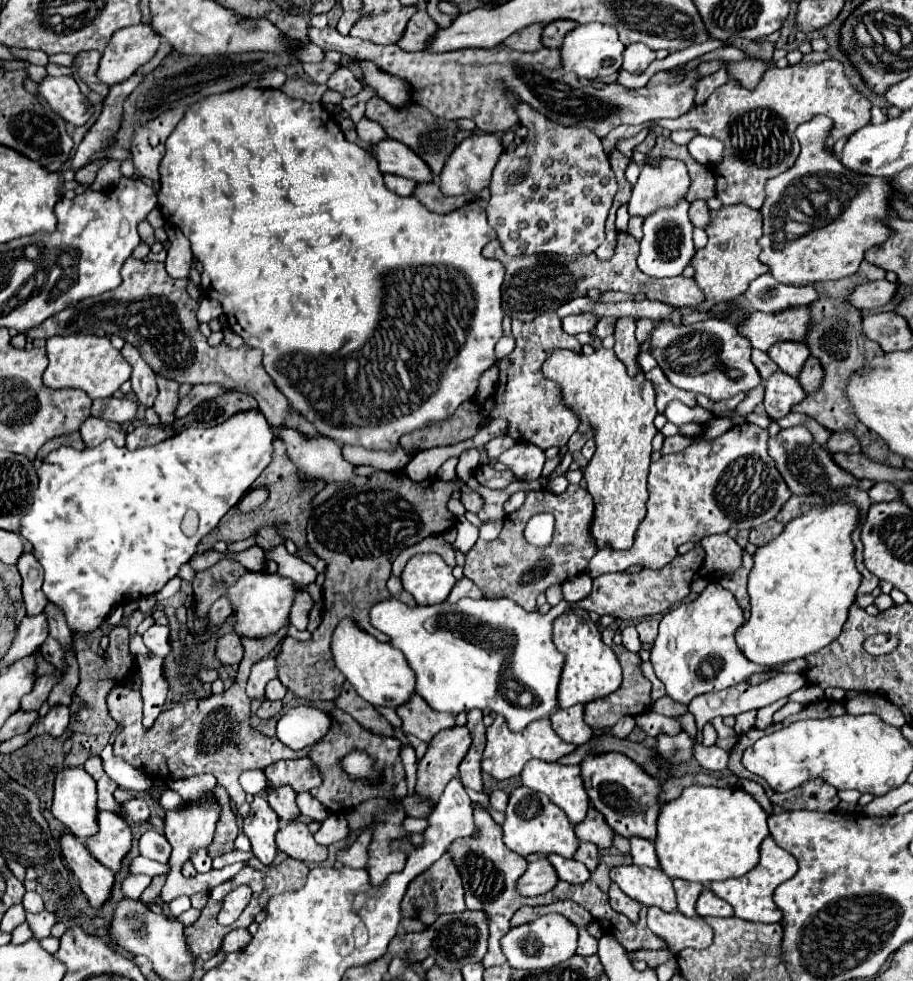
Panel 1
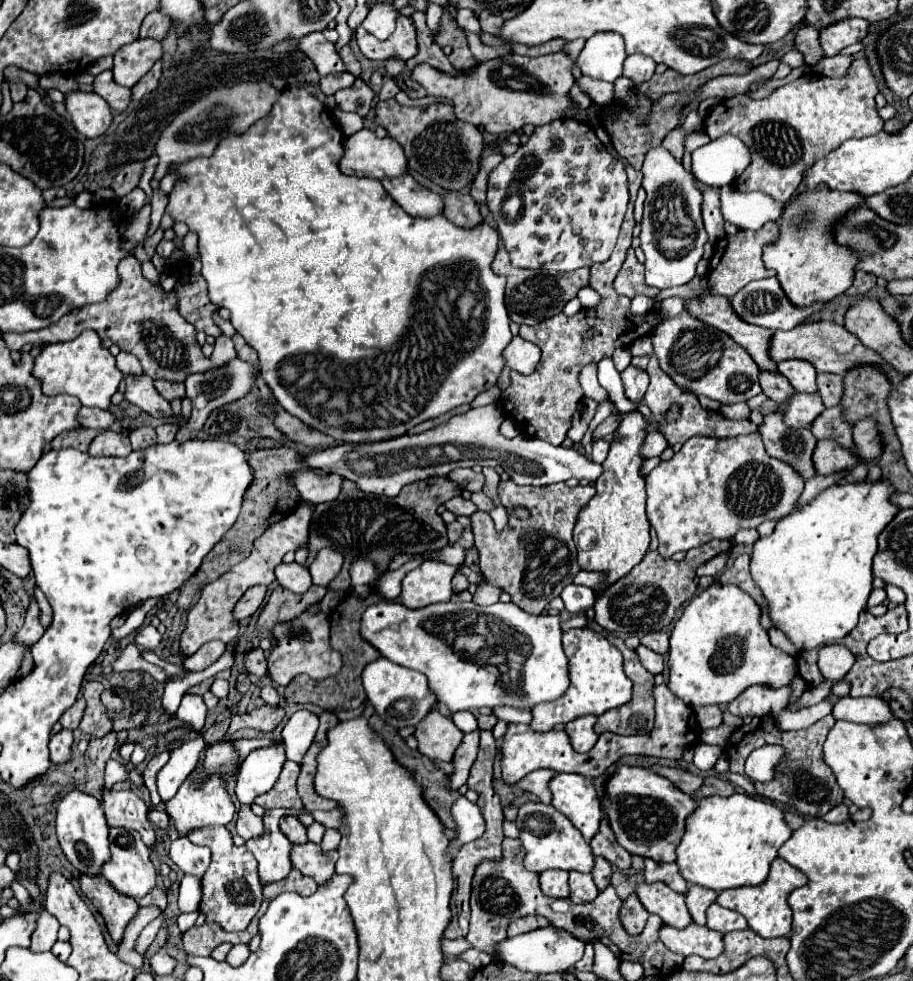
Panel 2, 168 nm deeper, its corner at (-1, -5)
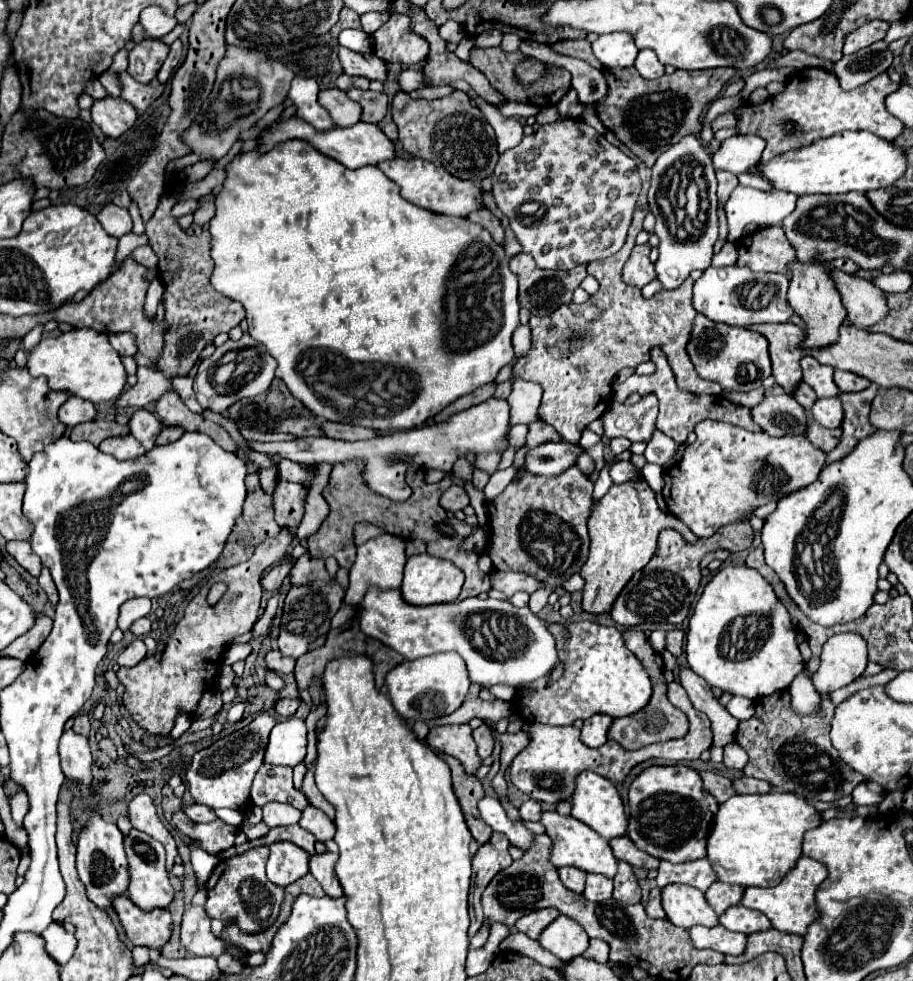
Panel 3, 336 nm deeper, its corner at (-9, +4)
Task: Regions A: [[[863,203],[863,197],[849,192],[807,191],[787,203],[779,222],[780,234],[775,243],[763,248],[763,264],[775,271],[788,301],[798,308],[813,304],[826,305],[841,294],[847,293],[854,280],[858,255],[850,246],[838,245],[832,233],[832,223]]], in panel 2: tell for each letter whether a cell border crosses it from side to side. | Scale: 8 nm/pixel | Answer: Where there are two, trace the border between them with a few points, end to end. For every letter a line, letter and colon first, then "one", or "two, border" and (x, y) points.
A: one

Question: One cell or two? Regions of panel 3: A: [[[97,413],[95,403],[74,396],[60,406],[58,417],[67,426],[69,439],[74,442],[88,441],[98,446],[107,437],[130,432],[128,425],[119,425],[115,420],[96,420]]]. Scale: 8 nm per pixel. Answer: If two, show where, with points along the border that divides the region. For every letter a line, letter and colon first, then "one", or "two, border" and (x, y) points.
A: two, border (95, 420), (79, 422), (68, 433)

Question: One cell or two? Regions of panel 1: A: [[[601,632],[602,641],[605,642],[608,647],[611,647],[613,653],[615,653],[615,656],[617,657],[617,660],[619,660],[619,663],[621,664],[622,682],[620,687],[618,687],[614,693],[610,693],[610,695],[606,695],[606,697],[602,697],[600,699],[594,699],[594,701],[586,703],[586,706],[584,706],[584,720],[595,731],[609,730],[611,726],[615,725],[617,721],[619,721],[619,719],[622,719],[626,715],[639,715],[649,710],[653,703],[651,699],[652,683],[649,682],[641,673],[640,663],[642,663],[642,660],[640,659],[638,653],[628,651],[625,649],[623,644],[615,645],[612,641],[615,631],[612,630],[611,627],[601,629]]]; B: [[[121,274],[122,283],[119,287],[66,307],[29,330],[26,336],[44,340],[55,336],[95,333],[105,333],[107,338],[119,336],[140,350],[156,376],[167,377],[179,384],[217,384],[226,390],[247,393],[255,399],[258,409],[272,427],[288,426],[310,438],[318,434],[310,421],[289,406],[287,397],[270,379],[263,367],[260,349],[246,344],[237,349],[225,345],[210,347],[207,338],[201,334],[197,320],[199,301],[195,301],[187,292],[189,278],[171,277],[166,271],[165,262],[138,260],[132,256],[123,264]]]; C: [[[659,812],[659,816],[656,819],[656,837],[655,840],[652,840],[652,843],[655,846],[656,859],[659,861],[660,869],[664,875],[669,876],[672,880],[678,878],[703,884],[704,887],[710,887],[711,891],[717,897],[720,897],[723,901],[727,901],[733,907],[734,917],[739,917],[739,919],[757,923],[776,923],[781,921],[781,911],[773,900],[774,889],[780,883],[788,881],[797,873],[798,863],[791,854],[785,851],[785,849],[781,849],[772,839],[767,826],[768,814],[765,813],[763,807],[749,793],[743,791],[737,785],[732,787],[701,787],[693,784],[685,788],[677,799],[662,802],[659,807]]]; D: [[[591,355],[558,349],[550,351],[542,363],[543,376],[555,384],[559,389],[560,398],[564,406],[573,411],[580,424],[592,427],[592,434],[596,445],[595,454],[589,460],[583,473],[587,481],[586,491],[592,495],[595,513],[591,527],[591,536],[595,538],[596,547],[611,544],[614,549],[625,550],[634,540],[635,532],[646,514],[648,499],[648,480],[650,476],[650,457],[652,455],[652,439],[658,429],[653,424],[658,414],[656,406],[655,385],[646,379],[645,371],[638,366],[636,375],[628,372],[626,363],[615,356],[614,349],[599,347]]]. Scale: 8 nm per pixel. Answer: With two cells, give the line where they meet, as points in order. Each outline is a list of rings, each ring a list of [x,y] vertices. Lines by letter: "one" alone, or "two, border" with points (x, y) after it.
A: one
B: one
C: two, border (768, 833), (760, 843), (759, 858), (754, 867), (739, 876), (714, 880), (709, 886)
D: one

